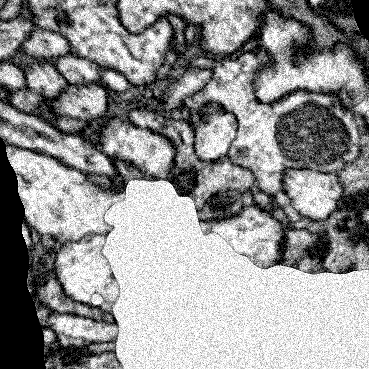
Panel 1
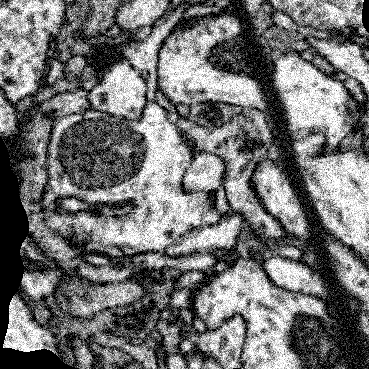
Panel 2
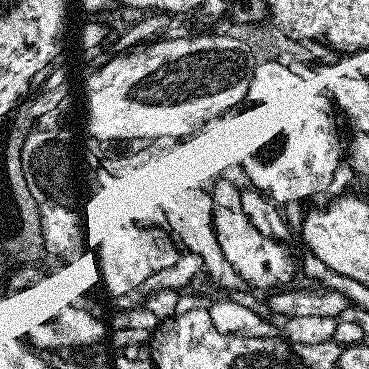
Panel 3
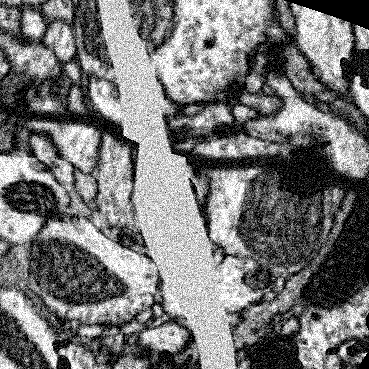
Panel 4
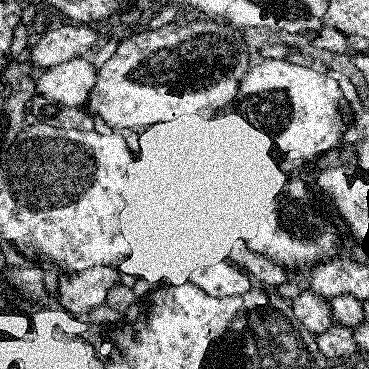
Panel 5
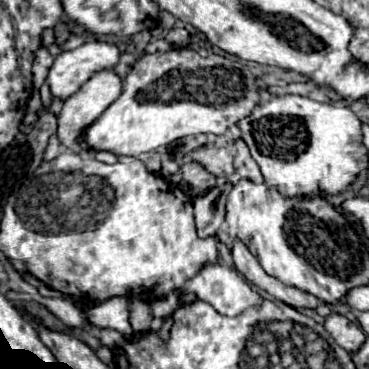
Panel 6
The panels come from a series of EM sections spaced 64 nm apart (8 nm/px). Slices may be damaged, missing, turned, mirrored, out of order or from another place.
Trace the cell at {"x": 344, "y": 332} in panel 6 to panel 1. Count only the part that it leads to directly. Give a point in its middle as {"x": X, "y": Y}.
{"x": 44, "y": 78}

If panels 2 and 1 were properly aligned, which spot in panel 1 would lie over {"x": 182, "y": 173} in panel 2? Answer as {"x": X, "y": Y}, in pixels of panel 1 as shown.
{"x": 234, "y": 134}

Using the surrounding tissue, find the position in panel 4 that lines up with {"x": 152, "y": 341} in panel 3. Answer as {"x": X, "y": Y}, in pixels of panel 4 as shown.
{"x": 239, "y": 86}

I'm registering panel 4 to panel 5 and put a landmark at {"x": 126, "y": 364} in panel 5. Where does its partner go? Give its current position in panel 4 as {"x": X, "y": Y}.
{"x": 273, "y": 48}

